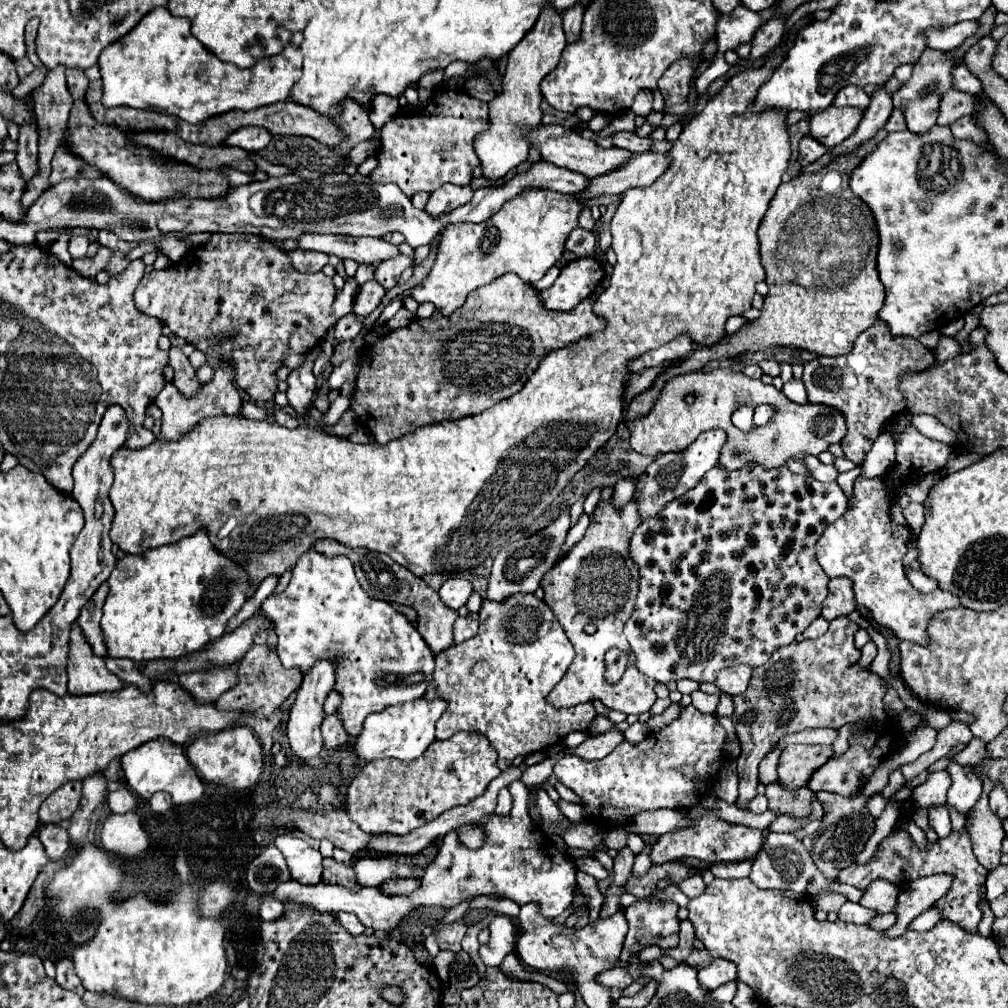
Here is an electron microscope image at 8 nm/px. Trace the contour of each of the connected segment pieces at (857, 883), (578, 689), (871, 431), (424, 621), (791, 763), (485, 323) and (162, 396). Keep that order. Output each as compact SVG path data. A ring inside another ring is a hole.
M901 830L893 832L893 836L889 834L889 838L883 844L879 844L879 850L875 852L875 858L869 864L865 866L851 864L849 868L841 870L837 880L841 880L843 884L851 884L859 890L865 890L877 878L885 878L899 886L903 882L909 882L909 880L915 880L927 874L953 874L955 876L949 892L941 900L935 902L935 908L943 910L943 918L957 922L969 932L975 932L983 916L979 908L979 898L985 895L981 884L985 884L988 872L973 856L967 832L961 832L961 834L953 832L947 838L939 838L935 844L927 844L925 850L919 850L907 832L901 832Z
M613 498L601 502L595 508L593 518L597 520L597 524L591 524L585 536L541 580L541 586L545 588L543 600L553 610L575 648L573 664L569 666L561 682L547 694L547 702L555 708L565 708L597 698L607 708L639 716L651 710L657 694L653 690L655 680L649 680L647 676L637 672L635 656L623 634L623 626L633 612L641 582L639 568L629 556L629 540L633 536L633 530L641 524L641 516L637 516L637 500L629 500L623 508L615 508ZM589 624L597 628L595 634L585 632ZM611 648L619 648L629 656L629 666L617 684L607 684L603 678L605 654Z
M877 318L871 328L857 336L855 346L843 356L817 356L803 368L803 382L807 386L809 402L827 404L843 412L847 418L847 436L841 440L841 448L849 460L861 464L871 450L881 428L905 410L903 398L897 388L901 372L925 370L935 362L935 352L925 348L911 336L893 336L885 324Z
M317 540L313 548L321 554L327 554L327 556L337 556L337 554L347 556L355 566L355 574L357 574L357 580L359 580L361 588L369 596L373 596L377 600L385 600L385 602L395 600L399 604L413 606L419 614L417 630L419 630L419 634L423 636L423 640L427 642L427 646L431 648L433 654L439 654L439 652L447 650L453 644L453 622L459 616L457 610L445 606L443 600L439 598L437 590L427 586L423 578L413 576L407 568L393 562L391 556L385 556L385 554L379 554L379 552L369 552L369 548L349 548L345 544L337 544L335 540Z
M793 744L781 752L779 760L779 782L791 790L801 788L809 782L809 776L821 764L825 764L833 756L831 746L805 746L805 744Z
M503 274L491 284L471 292L465 304L451 316L435 312L427 320L415 318L403 328L385 332L377 344L369 344L361 354L361 368L357 374L357 388L351 398L351 410L363 424L367 424L379 444L387 444L419 426L481 414L499 400L519 392L551 350L599 332L607 324L605 318L593 312L591 298L581 300L581 304L569 312L549 312L549 308L541 304L539 294L539 290L535 290L529 282L523 282L517 274Z
M219 358L213 380L203 384L201 392L197 392L197 396L189 396L189 400L185 400L185 396L181 396L181 392L177 392L177 388L173 388L171 382L165 384L165 388L159 392L155 400L155 404L163 412L161 434L156 437L156 440L177 440L181 434L189 432L201 418L219 416L219 414L239 414L241 402L243 398L233 386L233 364L229 364L229 360L225 358Z

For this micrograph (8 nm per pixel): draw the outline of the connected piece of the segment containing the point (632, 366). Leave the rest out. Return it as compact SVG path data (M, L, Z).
M681 334L677 338L673 338L669 344L657 348L657 350L651 350L651 352L645 352L641 358L637 360L631 360L627 364L627 368L631 372L641 372L645 368L655 368L655 366L661 366L665 362L671 362L673 358L683 358L683 356L689 356L691 352L695 350L695 342L693 338L689 338L687 334Z

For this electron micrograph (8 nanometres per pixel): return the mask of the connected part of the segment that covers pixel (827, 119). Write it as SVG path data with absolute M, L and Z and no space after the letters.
M829 106L825 112L817 112L809 118L811 122L811 136L825 144L827 148L833 148L847 140L861 122L861 108L837 108Z

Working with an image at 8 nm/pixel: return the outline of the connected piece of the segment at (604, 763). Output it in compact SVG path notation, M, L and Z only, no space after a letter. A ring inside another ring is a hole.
M687 706L669 726L651 732L643 742L621 742L609 756L601 760L583 760L565 754L553 768L561 784L583 798L583 806L593 820L615 820L625 824L643 810L657 808L691 808L695 798L711 788L711 780L721 770L713 764L723 756L725 730L715 714L701 714Z

